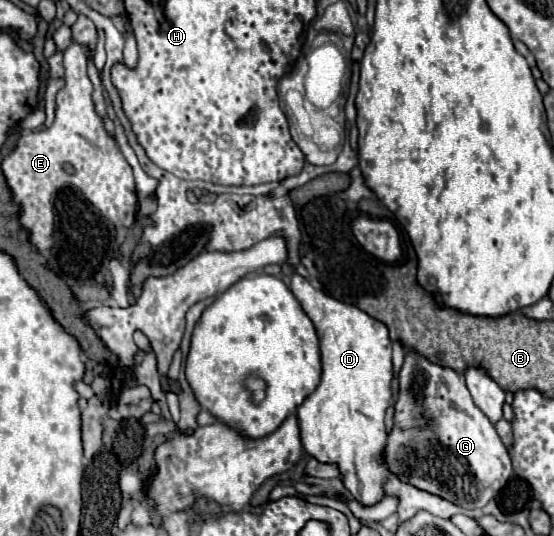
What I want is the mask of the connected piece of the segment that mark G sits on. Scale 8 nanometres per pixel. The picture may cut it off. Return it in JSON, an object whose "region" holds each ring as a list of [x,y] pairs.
{"region":[[[409,348],[405,352],[405,362],[397,378],[399,378],[399,394],[393,406],[395,420],[383,450],[383,460],[389,472],[395,474],[401,482],[411,484],[423,492],[435,494],[443,500],[449,500],[461,508],[467,510],[483,508],[507,484],[513,470],[505,444],[497,436],[489,418],[473,404],[471,394],[463,382],[463,376],[453,368],[429,362],[423,354]]]}

